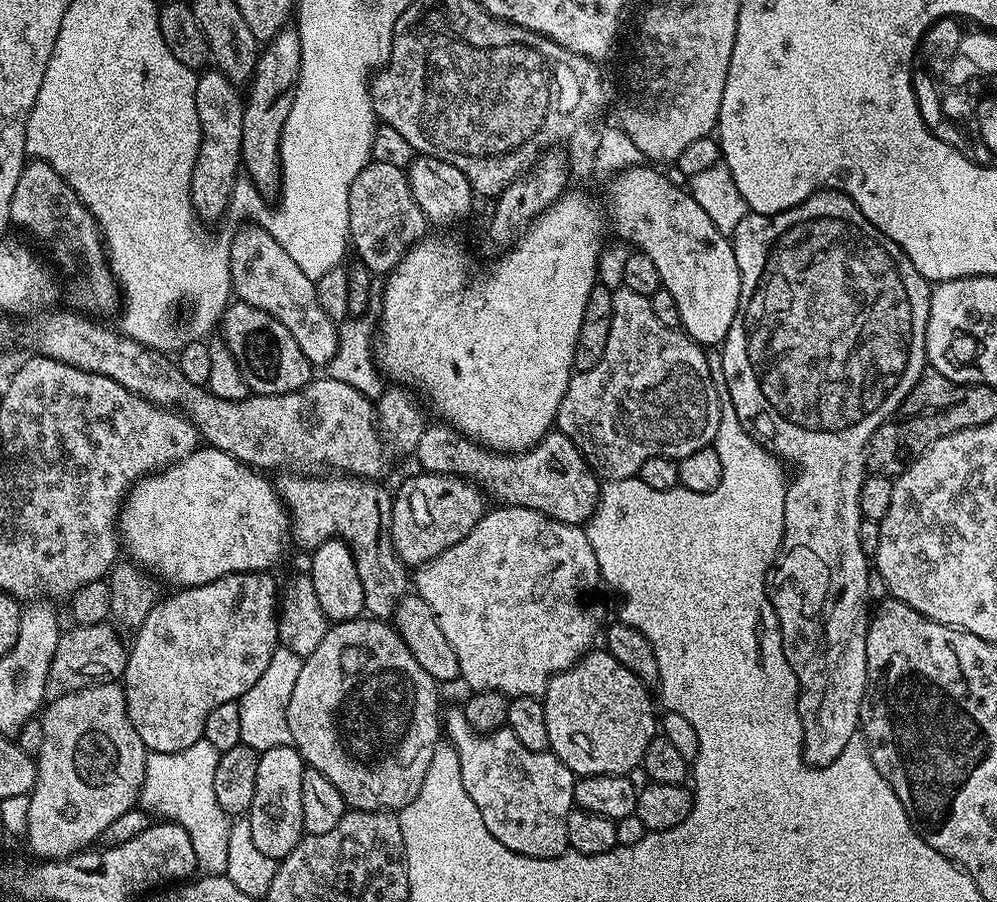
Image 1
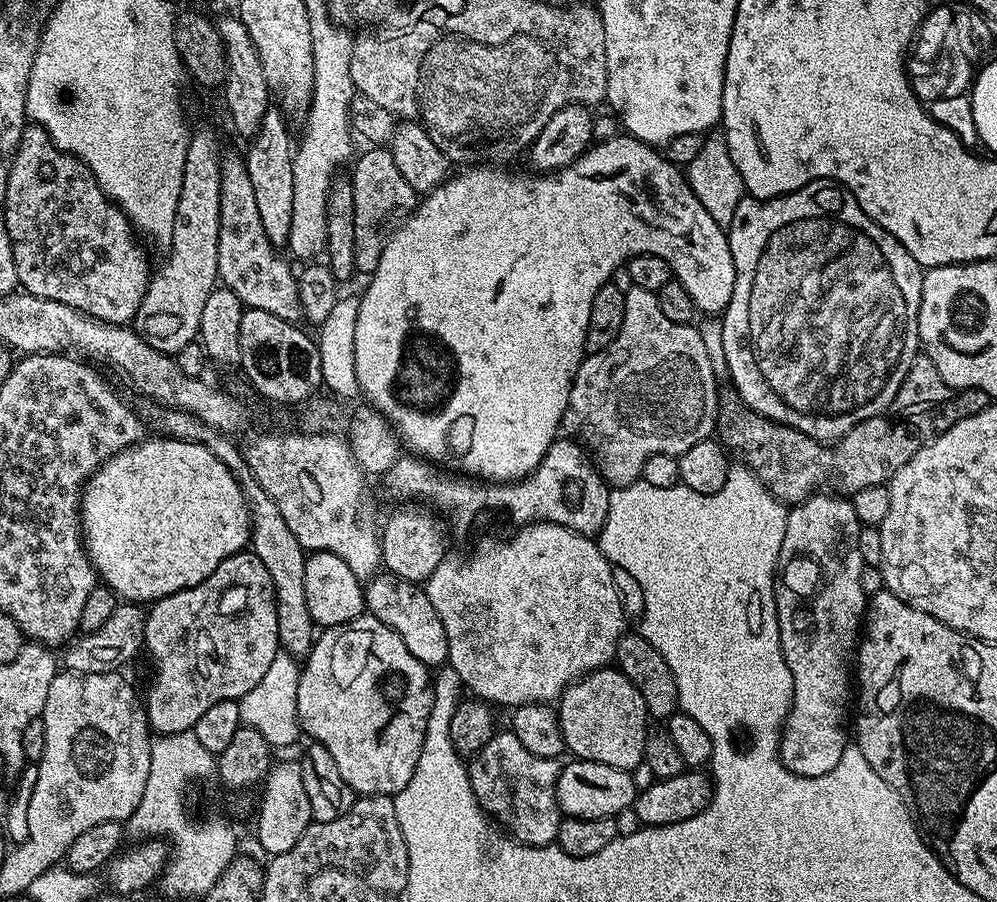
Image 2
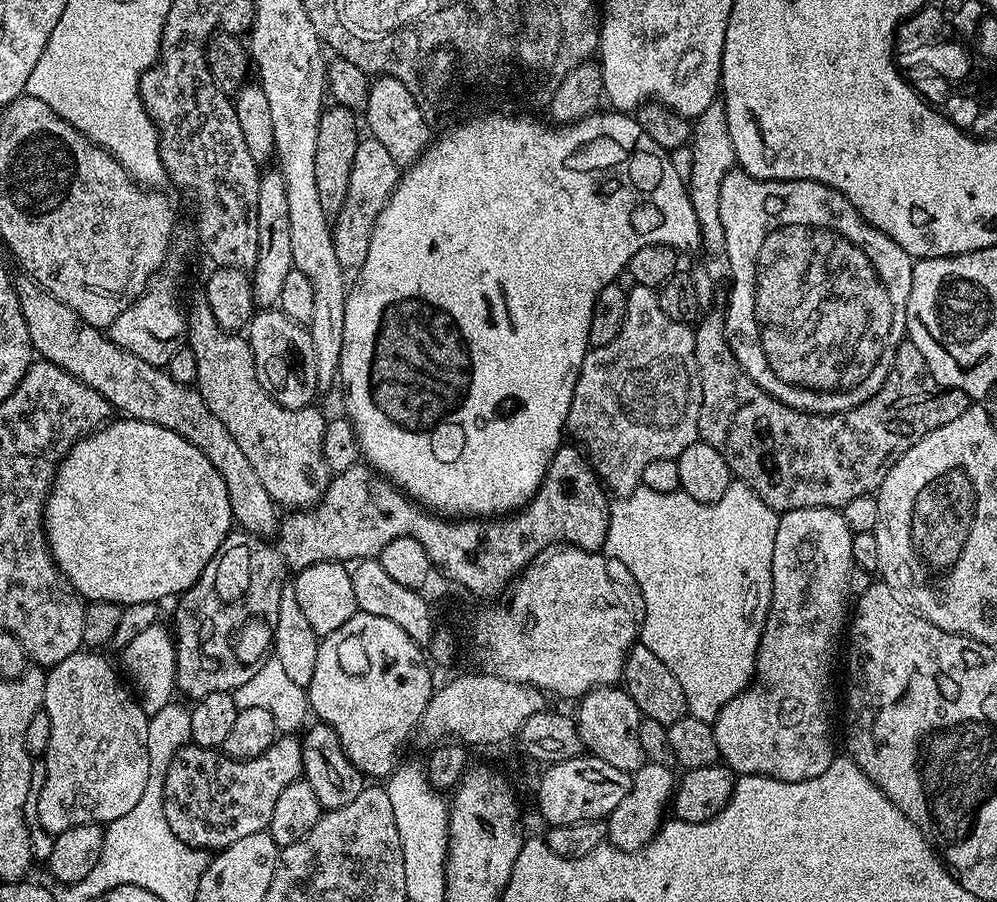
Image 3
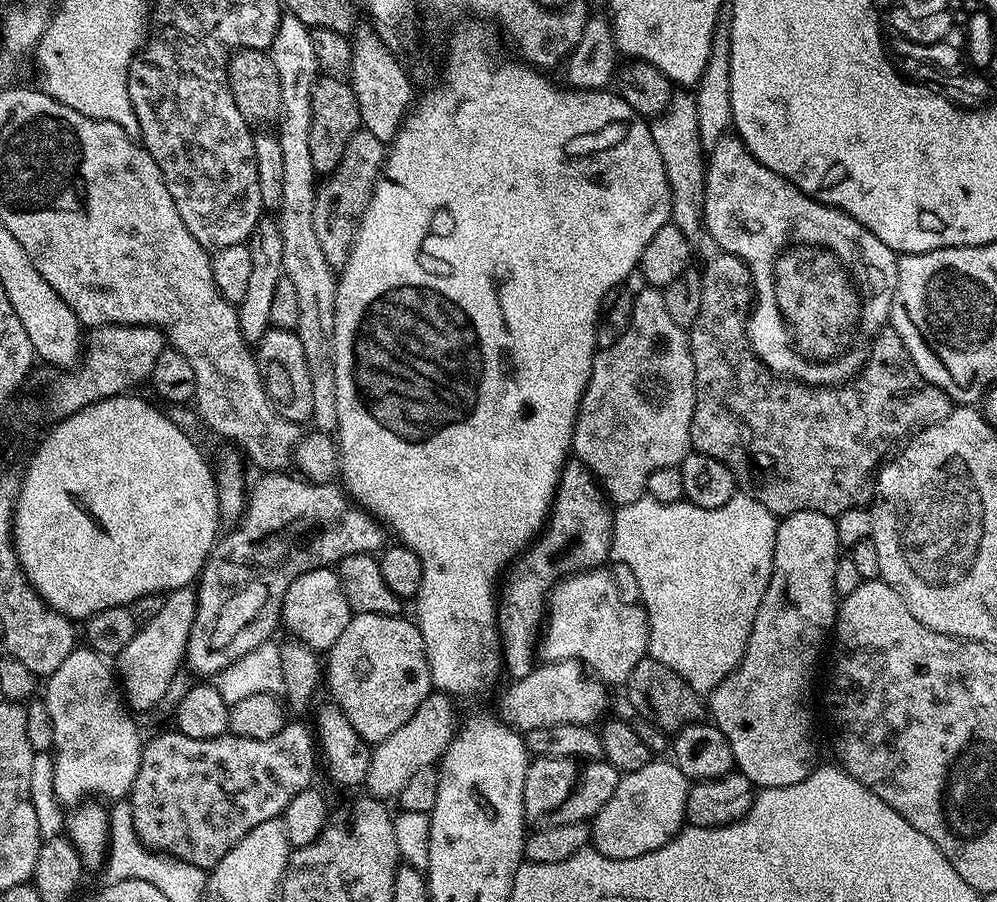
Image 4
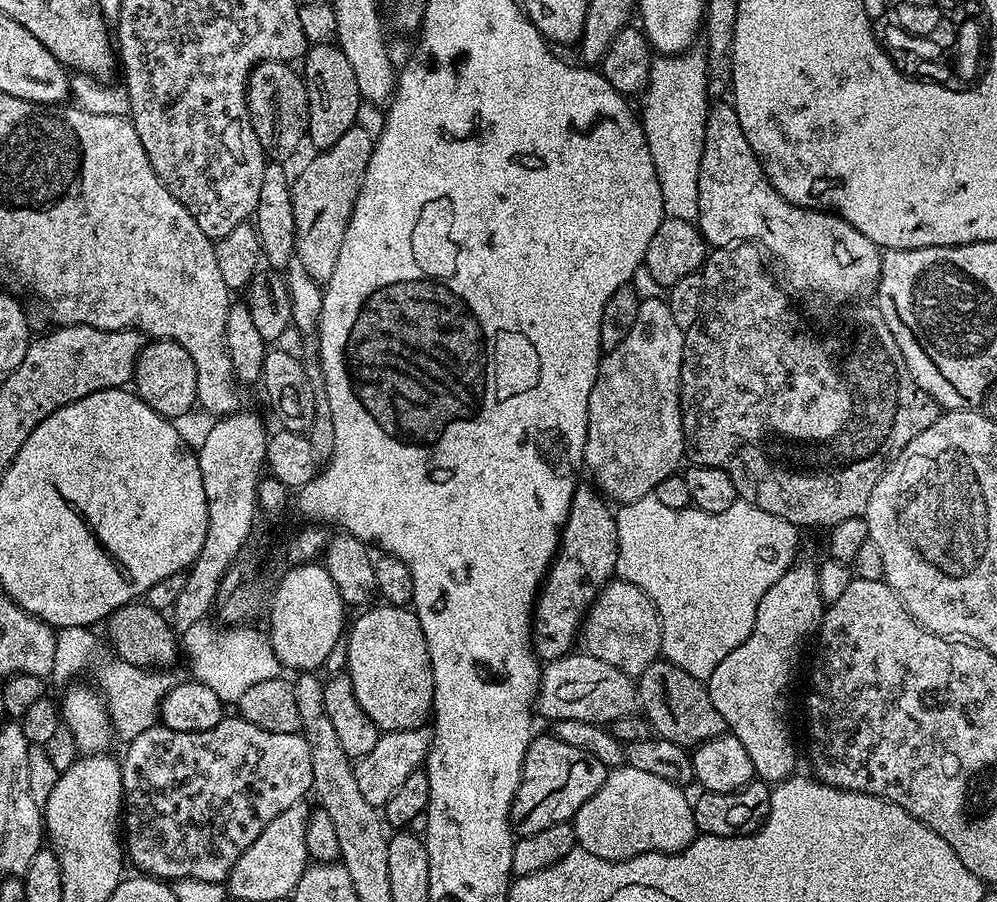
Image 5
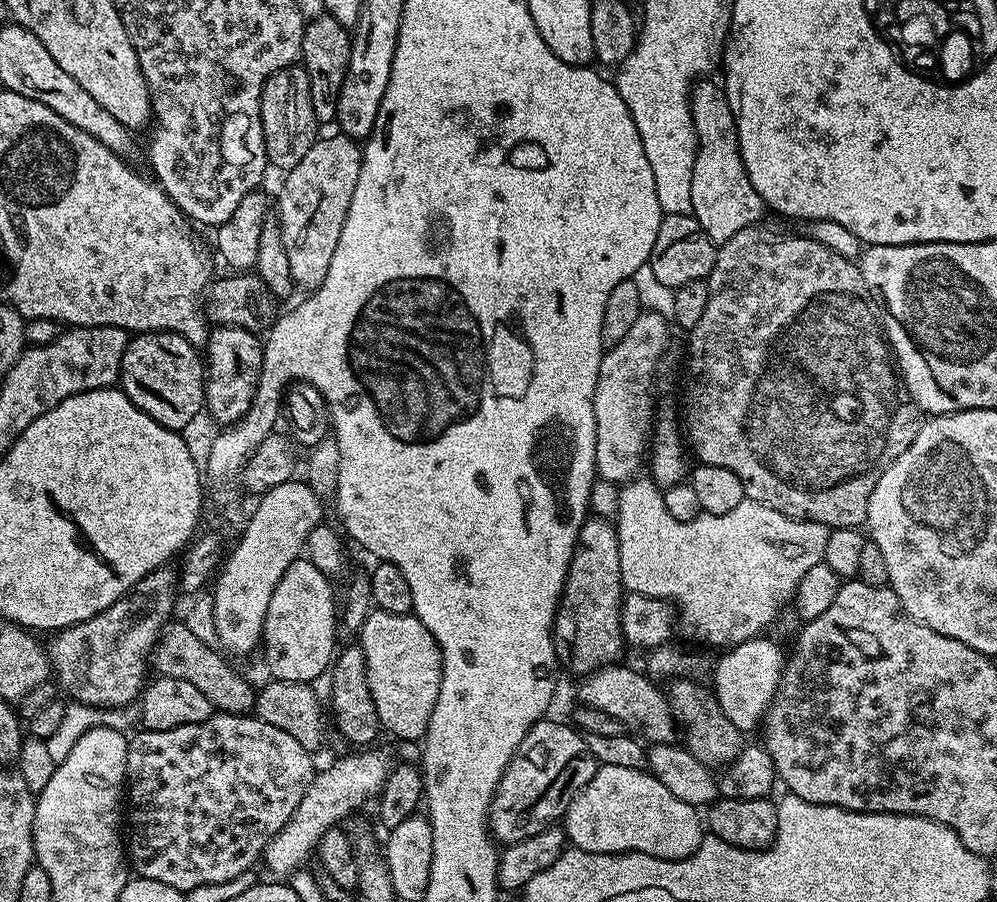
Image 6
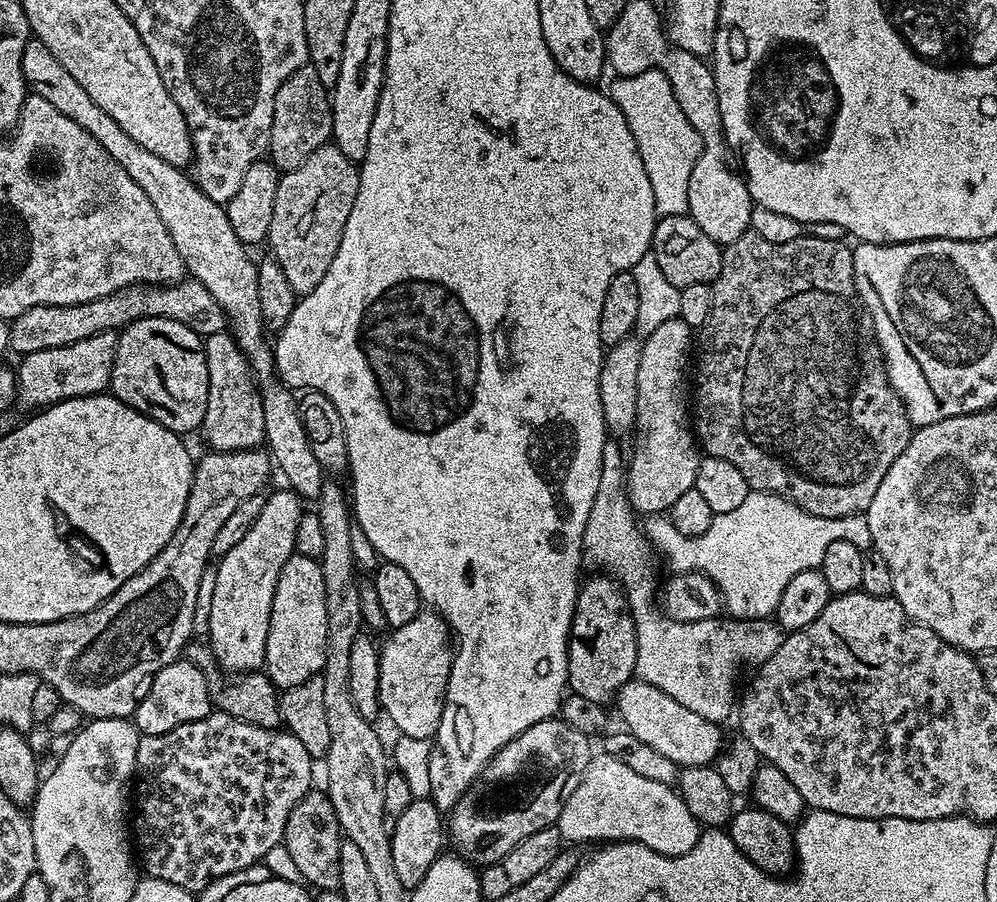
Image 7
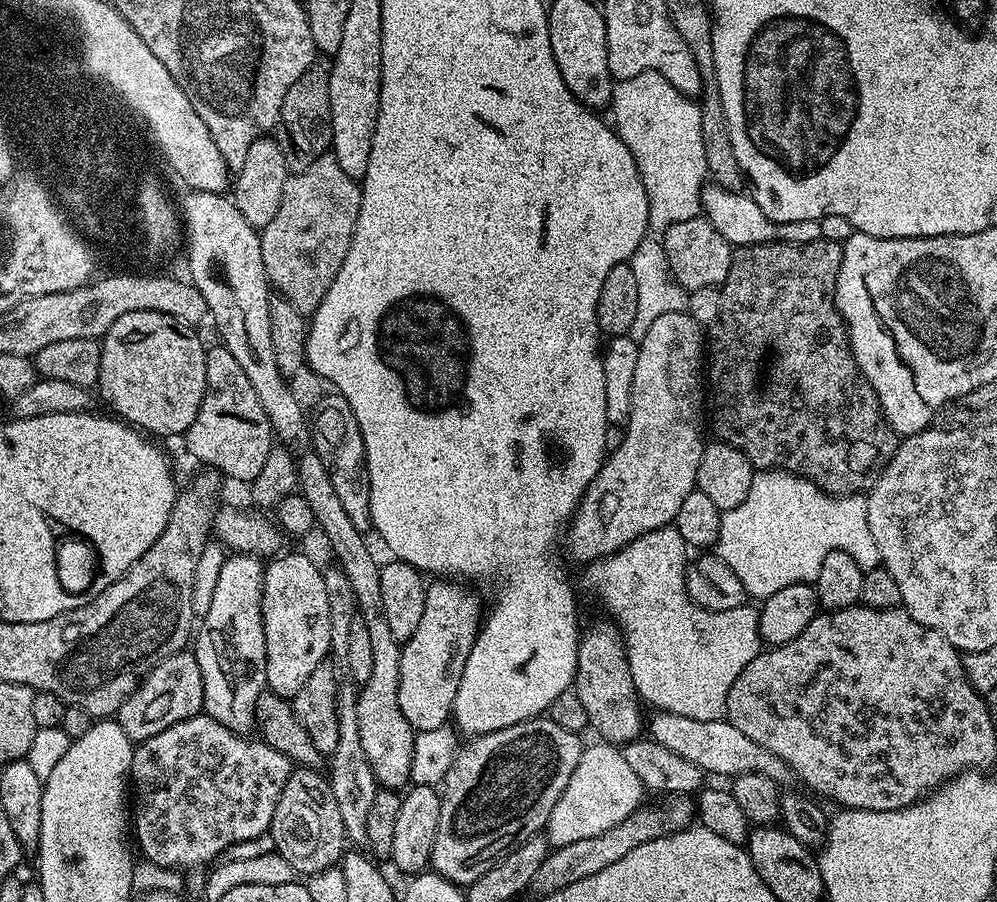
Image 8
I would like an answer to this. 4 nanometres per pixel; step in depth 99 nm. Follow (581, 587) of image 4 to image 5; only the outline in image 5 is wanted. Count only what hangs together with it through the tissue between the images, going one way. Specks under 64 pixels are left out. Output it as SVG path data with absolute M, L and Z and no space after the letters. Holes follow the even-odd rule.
M613 578L605 584L582 621L583 651L598 658L622 674L639 678L642 670L661 659L662 630L654 602L638 586Z

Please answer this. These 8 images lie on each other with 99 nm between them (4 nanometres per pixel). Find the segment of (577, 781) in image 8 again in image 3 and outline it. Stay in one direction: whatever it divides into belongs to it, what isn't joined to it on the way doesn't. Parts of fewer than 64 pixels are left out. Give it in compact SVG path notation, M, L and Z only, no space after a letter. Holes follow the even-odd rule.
M645 762L643 766L634 773L632 776L632 785L626 794L626 798L622 798L622 802L618 802L618 806L606 818L608 826L607 843L611 844L613 848L617 848L623 852L636 852L639 848L646 847L648 843L656 837L661 824L663 824L666 819L672 794L678 783L677 777L675 775L672 777L672 770L673 769L666 764Z

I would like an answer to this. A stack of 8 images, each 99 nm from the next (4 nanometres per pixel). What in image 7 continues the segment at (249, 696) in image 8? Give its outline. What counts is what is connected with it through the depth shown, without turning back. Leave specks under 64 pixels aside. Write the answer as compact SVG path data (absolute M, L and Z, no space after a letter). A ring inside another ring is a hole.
M291 490L276 492L265 499L262 514L254 518L254 526L246 530L242 542L215 565L214 599L210 601L207 643L216 663L228 674L255 672L265 667L266 638L270 634L270 614L274 606L274 590L282 566L294 555L294 534L302 515L301 497Z

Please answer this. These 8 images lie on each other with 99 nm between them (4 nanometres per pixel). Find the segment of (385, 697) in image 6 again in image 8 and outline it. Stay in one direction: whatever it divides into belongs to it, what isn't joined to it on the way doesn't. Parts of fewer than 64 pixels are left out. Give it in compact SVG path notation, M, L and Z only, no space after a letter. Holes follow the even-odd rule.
M448 578L429 583L422 618L410 639L403 641L398 706L416 732L442 727L453 715L452 707L462 682L462 670L466 670L466 658L470 658L470 650L474 650L482 623L480 600L475 594L471 587Z

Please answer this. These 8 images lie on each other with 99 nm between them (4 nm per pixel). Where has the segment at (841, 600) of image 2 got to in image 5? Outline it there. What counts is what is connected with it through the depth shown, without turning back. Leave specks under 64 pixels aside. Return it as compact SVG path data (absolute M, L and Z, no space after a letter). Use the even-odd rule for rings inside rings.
M803 560L788 568L762 594L752 636L738 650L722 658L706 682L714 710L722 714L727 731L746 746L756 776L764 782L786 780L797 771L796 748L788 729L788 695L792 692L792 675L800 664L804 643L808 636L817 635L826 607L818 590L817 565Z

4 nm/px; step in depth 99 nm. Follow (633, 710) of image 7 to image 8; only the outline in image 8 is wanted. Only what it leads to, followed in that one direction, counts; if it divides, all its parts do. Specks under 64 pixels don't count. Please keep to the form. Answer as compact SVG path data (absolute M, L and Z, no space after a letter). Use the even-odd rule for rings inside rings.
M657 711L655 715L646 724L647 731L652 731L649 732L651 739L666 746L666 750L674 750L674 754L682 754L682 758L694 762L694 766L698 766L705 774L712 775L713 772L716 776L735 778L753 772L777 782L789 779L790 769L782 762L782 758L758 746L758 742L746 738L746 734L742 734L742 730L738 730L738 726L726 718L714 722L698 722L698 718L686 718L673 712Z

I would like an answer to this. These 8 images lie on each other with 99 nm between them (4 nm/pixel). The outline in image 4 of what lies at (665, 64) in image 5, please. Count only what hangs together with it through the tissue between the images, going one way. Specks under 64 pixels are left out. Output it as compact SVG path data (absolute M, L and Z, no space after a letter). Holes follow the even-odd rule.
M680 90L675 93L670 106L662 115L655 117L650 124L654 146L658 146L658 154L662 154L662 166L666 166L666 182L670 182L670 194L672 195L671 223L686 234L686 238L693 242L700 239L704 228L704 199L706 198L706 149L698 138L698 106L695 95L688 90Z

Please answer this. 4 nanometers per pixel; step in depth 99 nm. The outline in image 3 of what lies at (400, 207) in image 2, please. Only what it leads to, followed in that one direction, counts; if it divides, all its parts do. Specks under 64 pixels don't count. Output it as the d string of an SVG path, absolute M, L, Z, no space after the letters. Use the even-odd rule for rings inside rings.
M371 138L361 139L358 154L354 154L354 166L350 170L350 190L346 190L346 202L342 202L342 210L332 224L334 254L338 254L338 262L344 269L358 270L362 262L366 262L366 250L370 250L370 238L378 214L382 214L401 175L401 165L390 158L382 142Z

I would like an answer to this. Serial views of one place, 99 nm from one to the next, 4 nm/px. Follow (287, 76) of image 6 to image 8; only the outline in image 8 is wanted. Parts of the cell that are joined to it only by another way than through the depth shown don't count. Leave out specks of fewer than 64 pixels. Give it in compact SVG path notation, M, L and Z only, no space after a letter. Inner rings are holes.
M317 62L312 65L282 98L278 125L280 149L288 163L289 173L305 172L315 160L320 159L332 146L332 107L330 106L329 69Z

